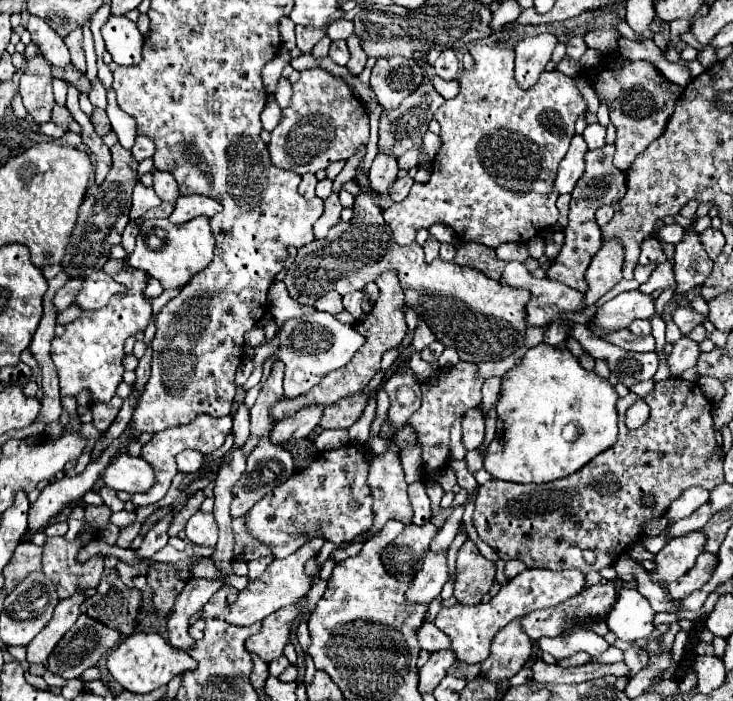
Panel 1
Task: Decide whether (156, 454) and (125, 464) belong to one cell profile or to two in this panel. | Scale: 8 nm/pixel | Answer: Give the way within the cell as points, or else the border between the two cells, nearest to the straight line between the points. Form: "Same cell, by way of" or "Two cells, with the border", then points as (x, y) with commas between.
Two cells, with the border (132, 494), (149, 491), (150, 487), (157, 481), (154, 468), (150, 465), (149, 461), (146, 461), (141, 456)

